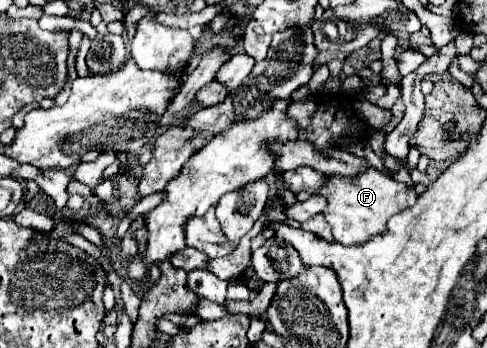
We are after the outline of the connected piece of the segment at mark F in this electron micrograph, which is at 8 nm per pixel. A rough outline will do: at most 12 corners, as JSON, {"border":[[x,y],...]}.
{"border":[[369,168],[317,190],[341,244],[383,234],[417,192]]}

